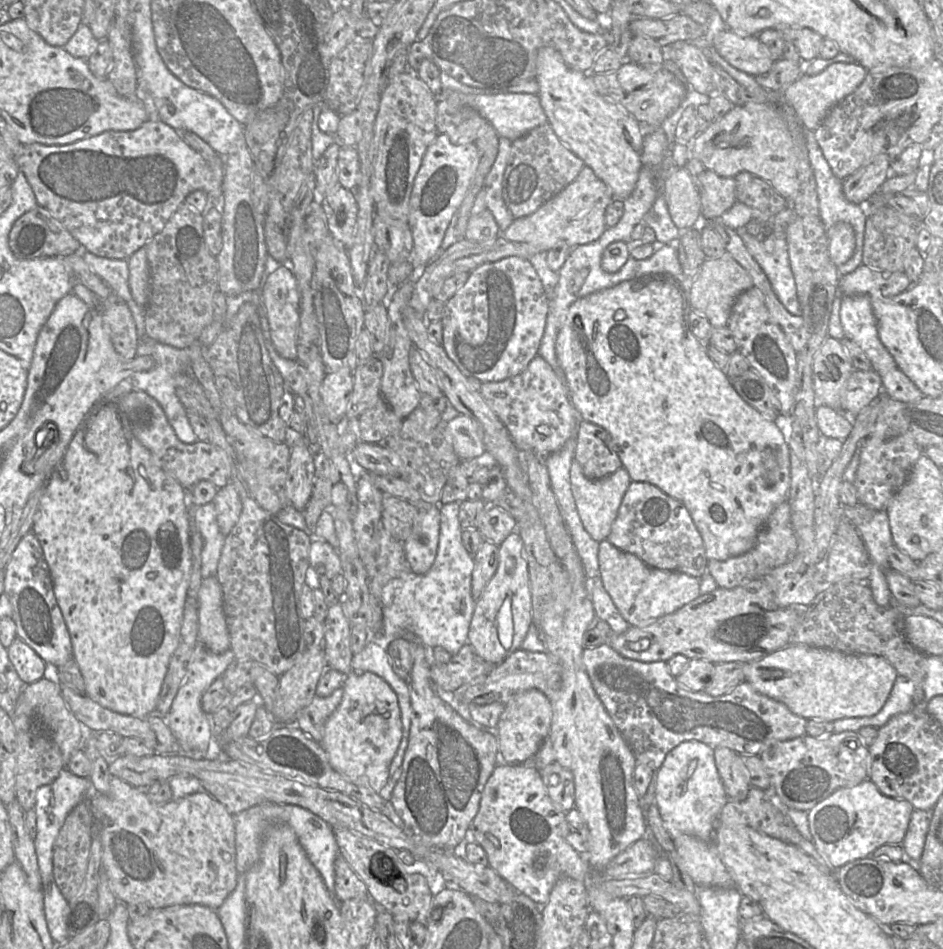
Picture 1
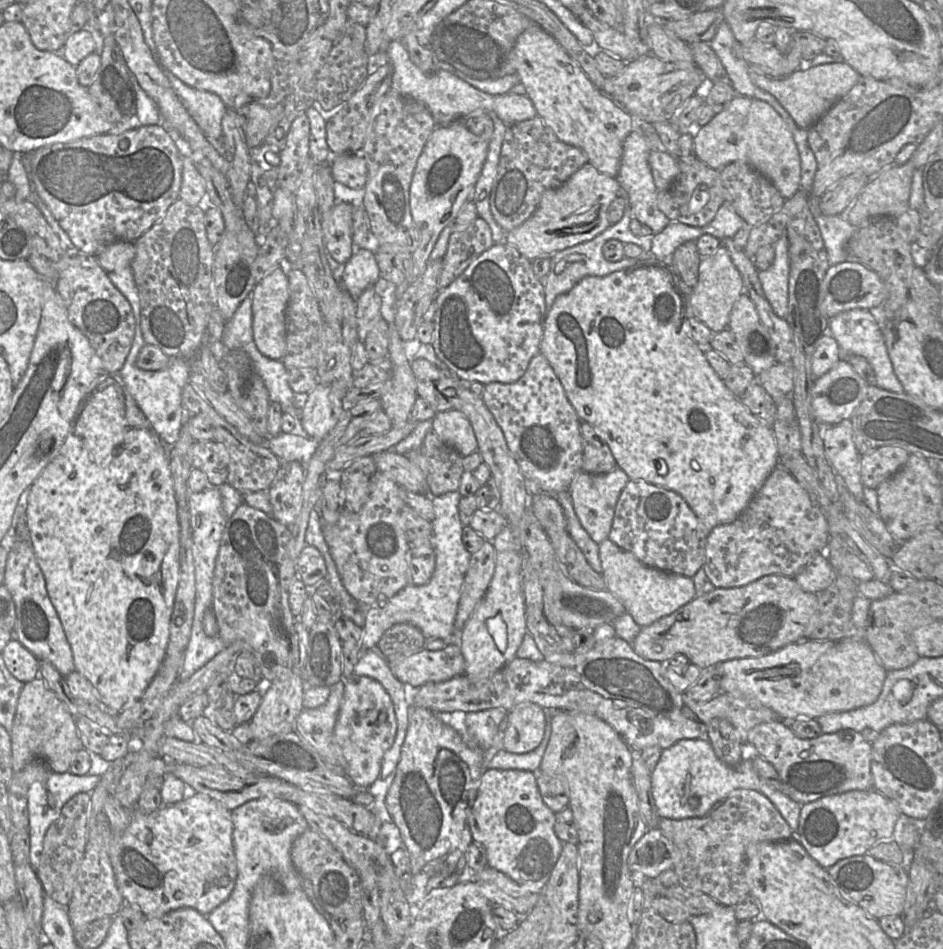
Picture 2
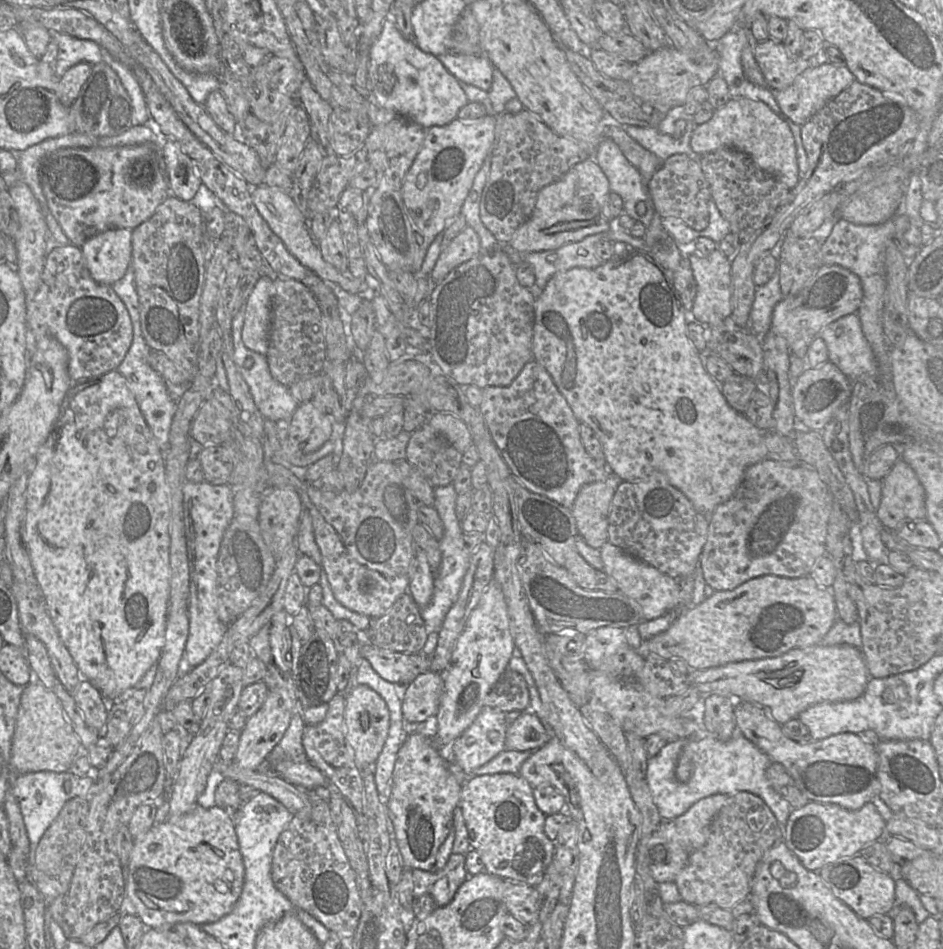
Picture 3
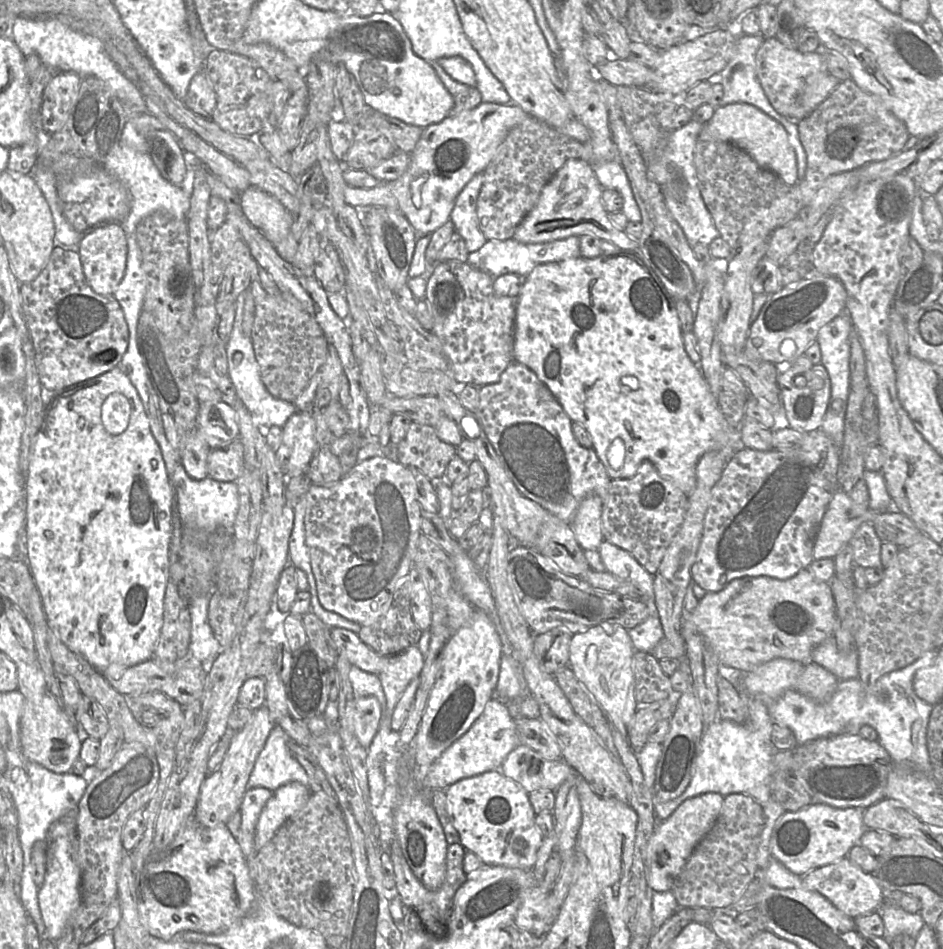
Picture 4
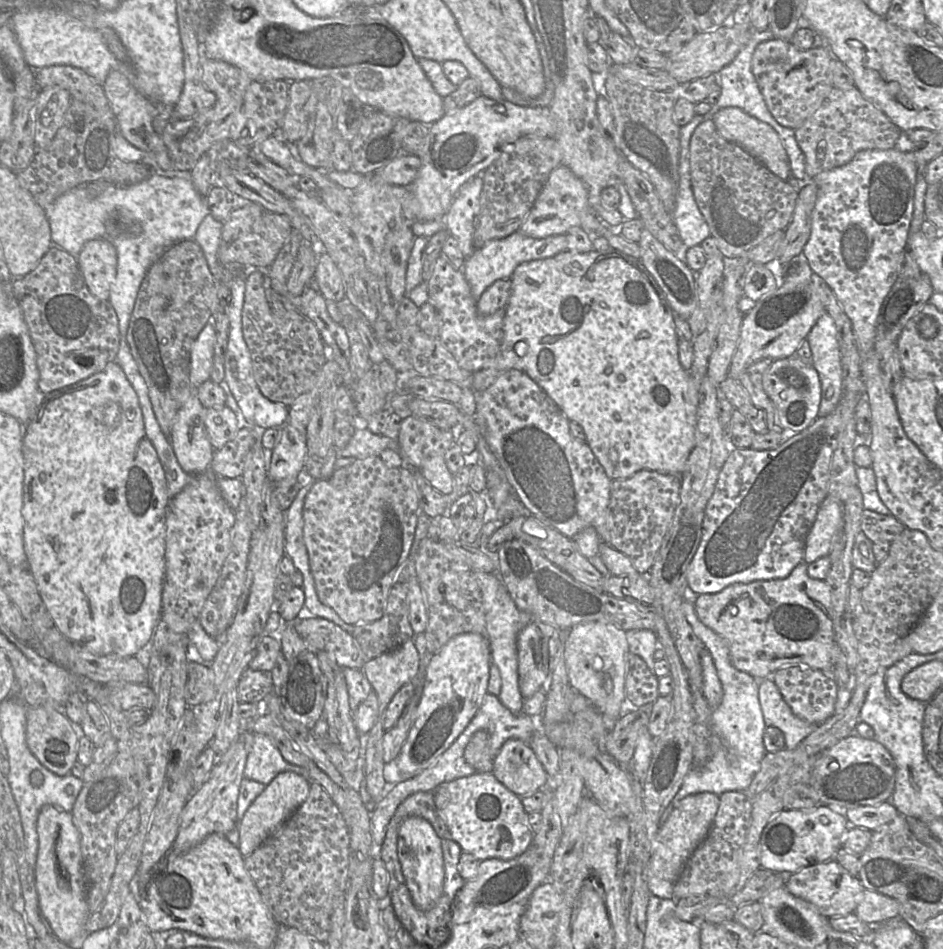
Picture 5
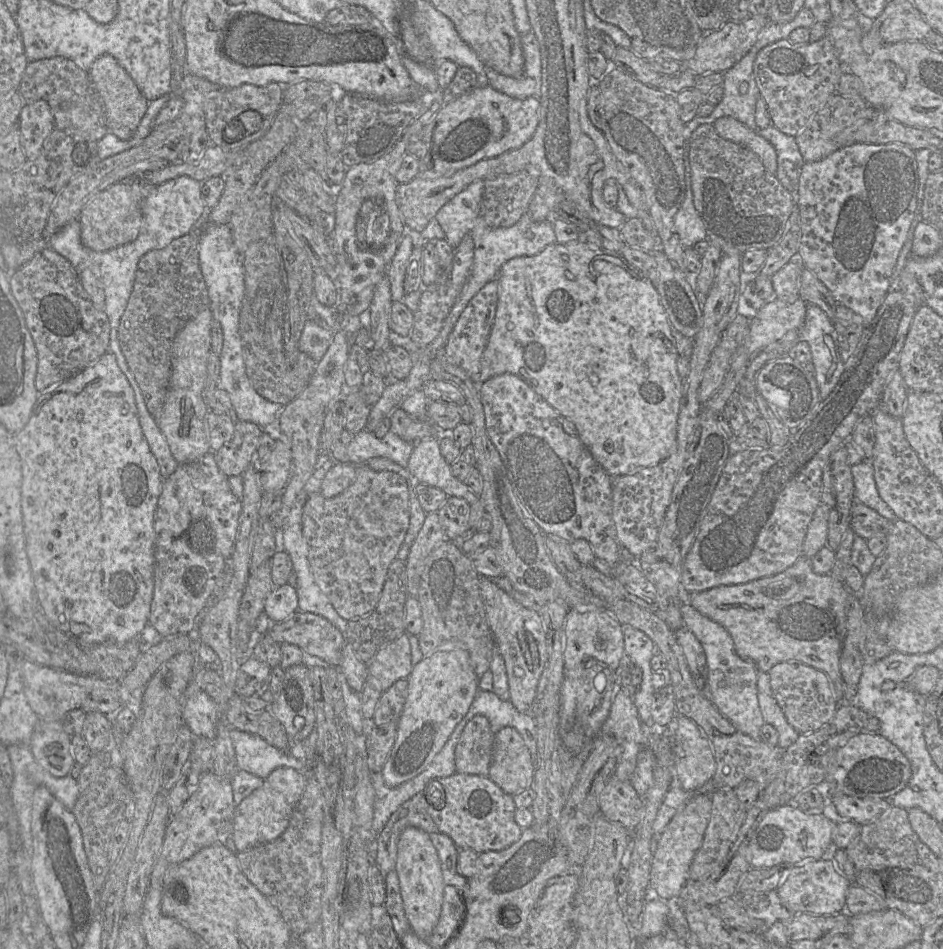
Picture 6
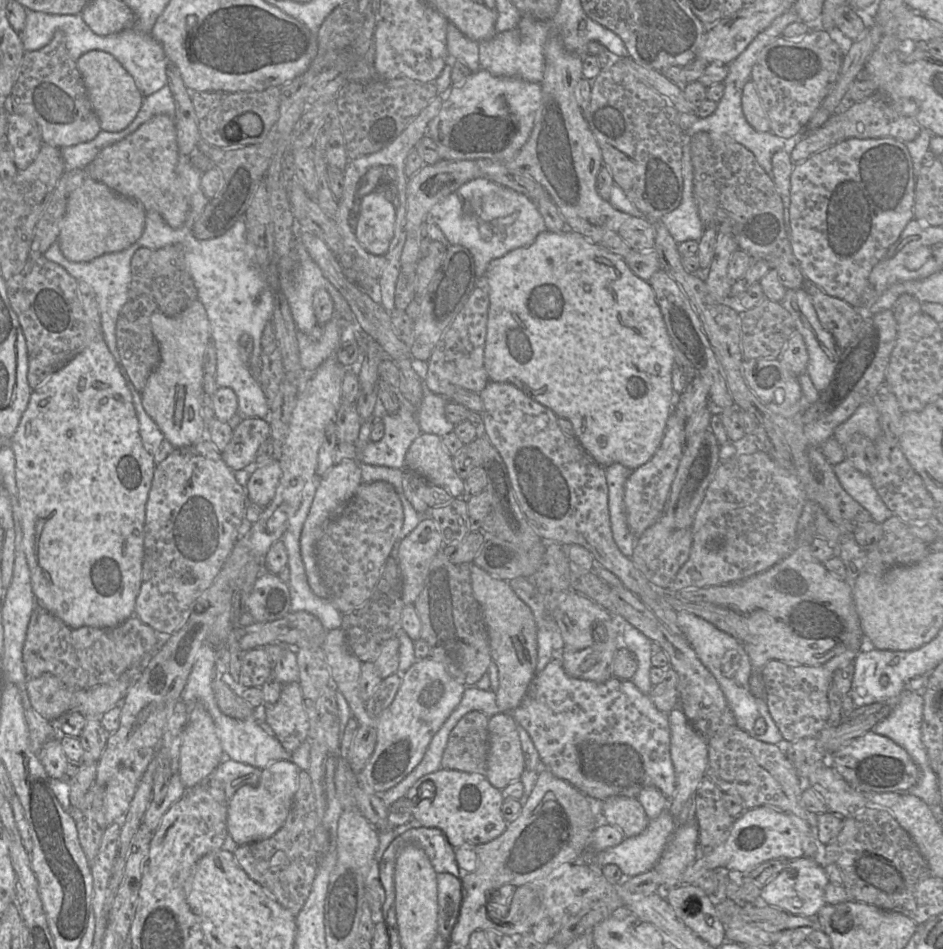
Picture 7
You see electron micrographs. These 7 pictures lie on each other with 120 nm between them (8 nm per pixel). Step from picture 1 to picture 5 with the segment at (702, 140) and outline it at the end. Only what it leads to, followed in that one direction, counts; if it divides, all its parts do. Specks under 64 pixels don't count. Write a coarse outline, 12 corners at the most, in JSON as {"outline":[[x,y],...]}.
{"outline":[[737,107],[712,120],[781,180],[792,175],[787,152],[769,124]]}

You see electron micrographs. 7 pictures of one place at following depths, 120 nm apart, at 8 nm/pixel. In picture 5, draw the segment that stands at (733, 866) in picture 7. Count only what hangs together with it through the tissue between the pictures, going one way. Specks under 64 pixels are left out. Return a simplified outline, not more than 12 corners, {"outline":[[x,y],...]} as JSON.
{"outline":[[784,809],[761,834],[761,868],[796,873],[843,846],[845,815]]}

